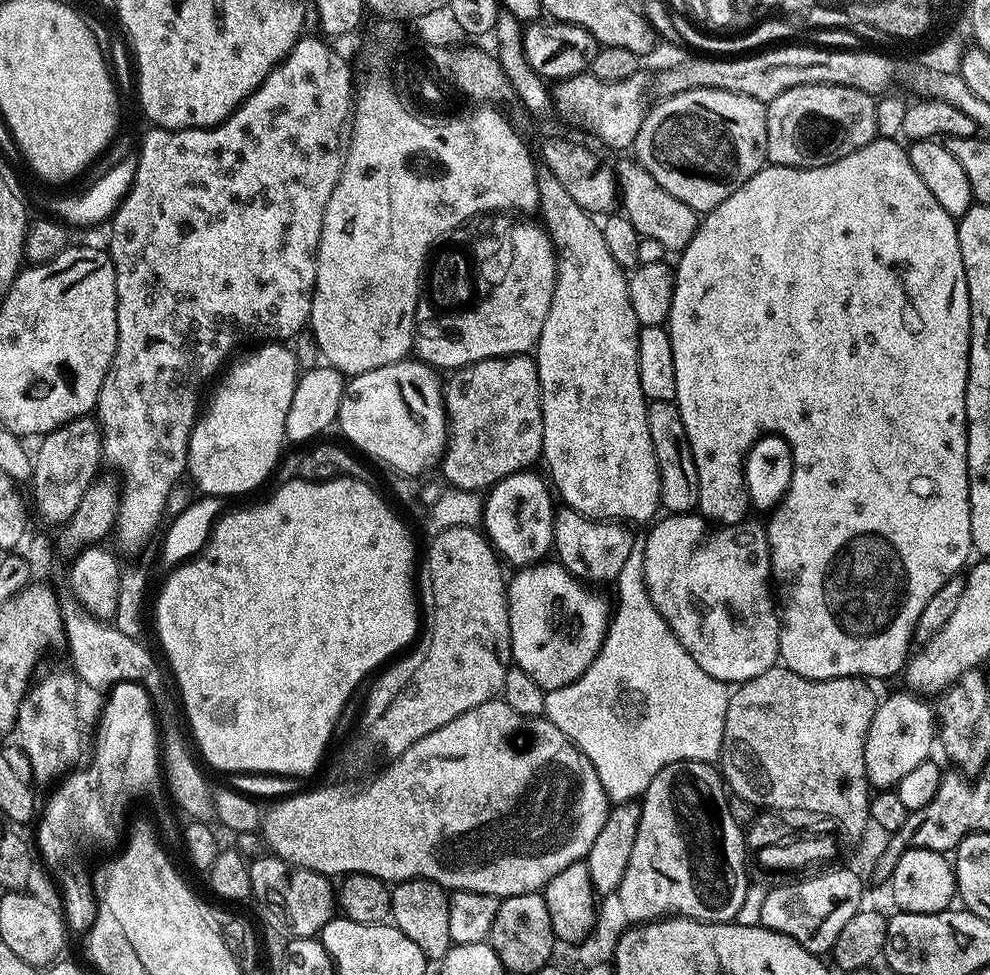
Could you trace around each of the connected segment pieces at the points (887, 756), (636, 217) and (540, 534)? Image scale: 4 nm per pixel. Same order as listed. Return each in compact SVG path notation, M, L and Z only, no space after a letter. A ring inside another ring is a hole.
M907 691L896 692L893 696L888 696L879 701L876 705L876 713L870 722L870 730L864 739L864 766L865 774L868 776L869 785L876 790L892 790L899 784L918 762L929 759L928 752L934 748L934 708L931 703L925 702L917 695L909 694Z
M629 162L618 168L619 199L624 202L623 215L627 216L634 230L643 238L654 238L669 253L679 254L694 238L698 227L698 213L686 202L678 202L674 194L666 194L654 178L640 164Z
M525 470L502 478L487 489L484 500L483 531L493 549L505 561L508 559L510 563L516 564L515 566L531 566L543 561L547 557L544 555L553 551L553 493L550 491L545 477L543 475L541 475L542 477L535 476L534 473L535 471Z

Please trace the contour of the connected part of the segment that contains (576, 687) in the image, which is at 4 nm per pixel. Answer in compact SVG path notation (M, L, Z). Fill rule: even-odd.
M635 546L630 550L629 557L622 565L621 572L614 581L616 587L616 600L620 605L615 605L614 611L610 616L608 625L608 634L604 638L604 645L600 648L600 653L594 658L594 662L573 684L567 684L561 688L550 688L544 693L543 715L558 728L562 734L568 736L570 742L577 748L583 759L587 761L593 772L596 772L601 780L608 795L609 801L613 805L622 803L624 800L632 800L643 795L643 792L650 786L654 774L662 770L667 764L673 764L679 760L697 760L703 764L712 764L720 759L720 747L724 737L724 727L726 726L726 706L730 695L729 685L724 681L706 674L698 662L684 649L676 636L668 630L668 624L661 618L660 612L653 606L652 601L648 599L648 588L644 585L644 550L643 547Z

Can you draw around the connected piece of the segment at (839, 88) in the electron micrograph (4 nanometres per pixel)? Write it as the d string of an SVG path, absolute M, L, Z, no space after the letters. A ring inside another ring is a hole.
M847 83L818 85L800 85L778 94L776 98L766 104L768 117L766 118L766 157L767 163L782 168L817 168L823 164L834 162L871 140L877 139L876 132L876 104L873 97L862 90L851 88Z

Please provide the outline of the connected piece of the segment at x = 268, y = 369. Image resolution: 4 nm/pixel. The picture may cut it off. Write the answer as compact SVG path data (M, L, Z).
M280 342L260 347L264 348L250 353L219 377L220 385L208 409L206 404L188 436L186 472L205 497L244 496L254 491L275 470L280 447L286 444L286 414L298 379L296 356Z

